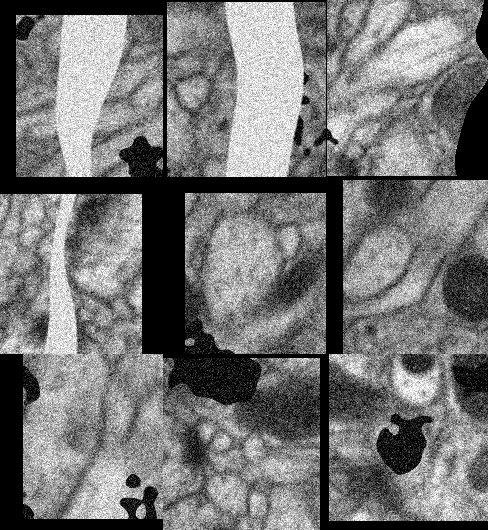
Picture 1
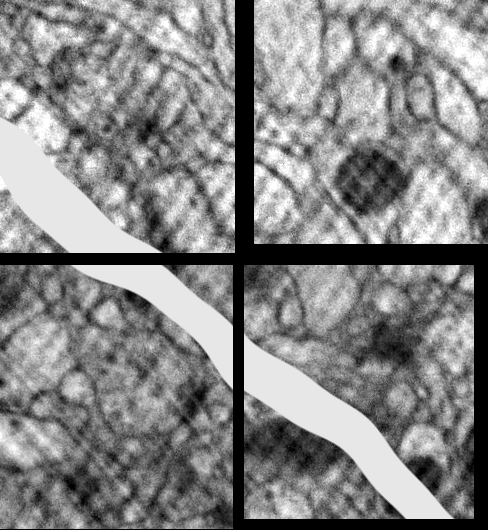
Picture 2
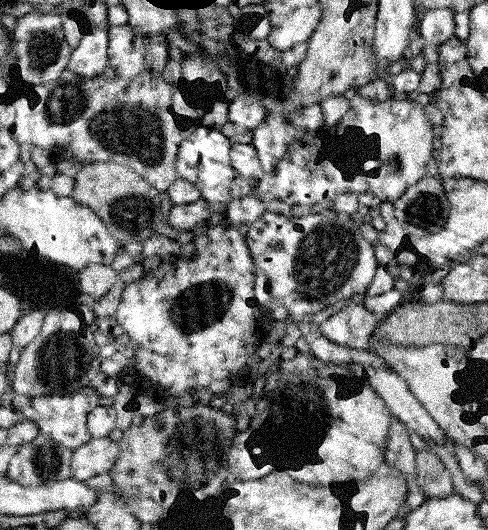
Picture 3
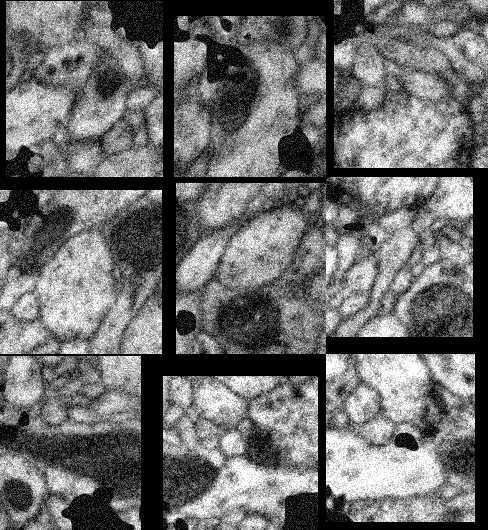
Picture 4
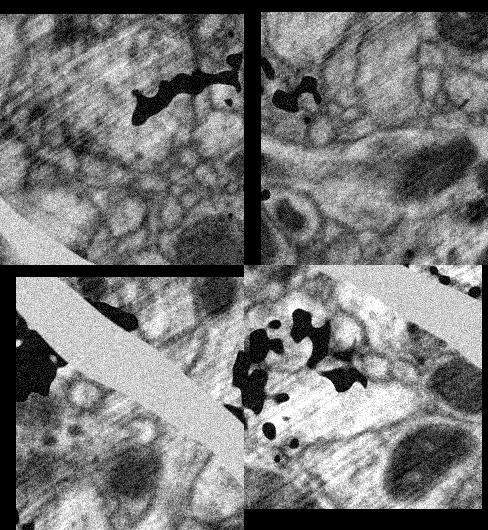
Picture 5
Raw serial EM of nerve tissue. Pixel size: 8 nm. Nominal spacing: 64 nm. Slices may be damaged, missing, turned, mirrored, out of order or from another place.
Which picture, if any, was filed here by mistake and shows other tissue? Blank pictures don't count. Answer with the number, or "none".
3

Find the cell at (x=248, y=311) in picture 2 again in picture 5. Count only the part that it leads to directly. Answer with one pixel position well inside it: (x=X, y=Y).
(x=476, y=95)

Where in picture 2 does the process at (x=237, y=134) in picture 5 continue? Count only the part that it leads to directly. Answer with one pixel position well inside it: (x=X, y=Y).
(x=40, y=130)

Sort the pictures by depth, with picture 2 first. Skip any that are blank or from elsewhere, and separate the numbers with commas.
2, 1, 4, 5

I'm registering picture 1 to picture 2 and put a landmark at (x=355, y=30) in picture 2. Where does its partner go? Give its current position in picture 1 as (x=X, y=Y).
(x=135, y=418)

